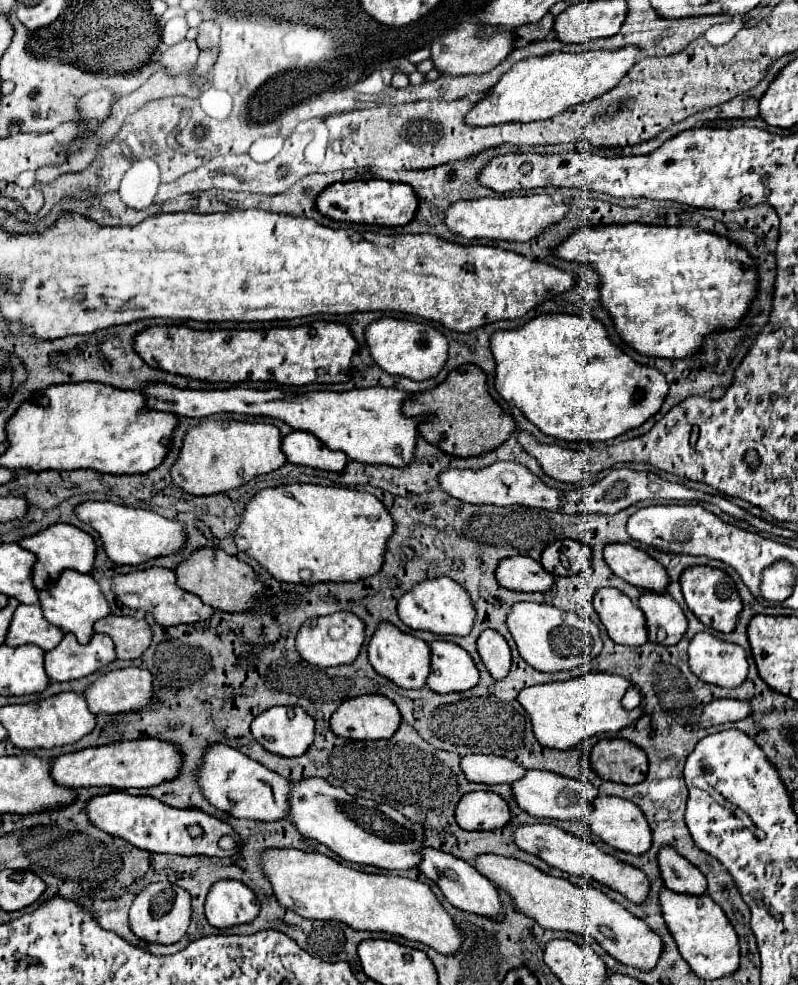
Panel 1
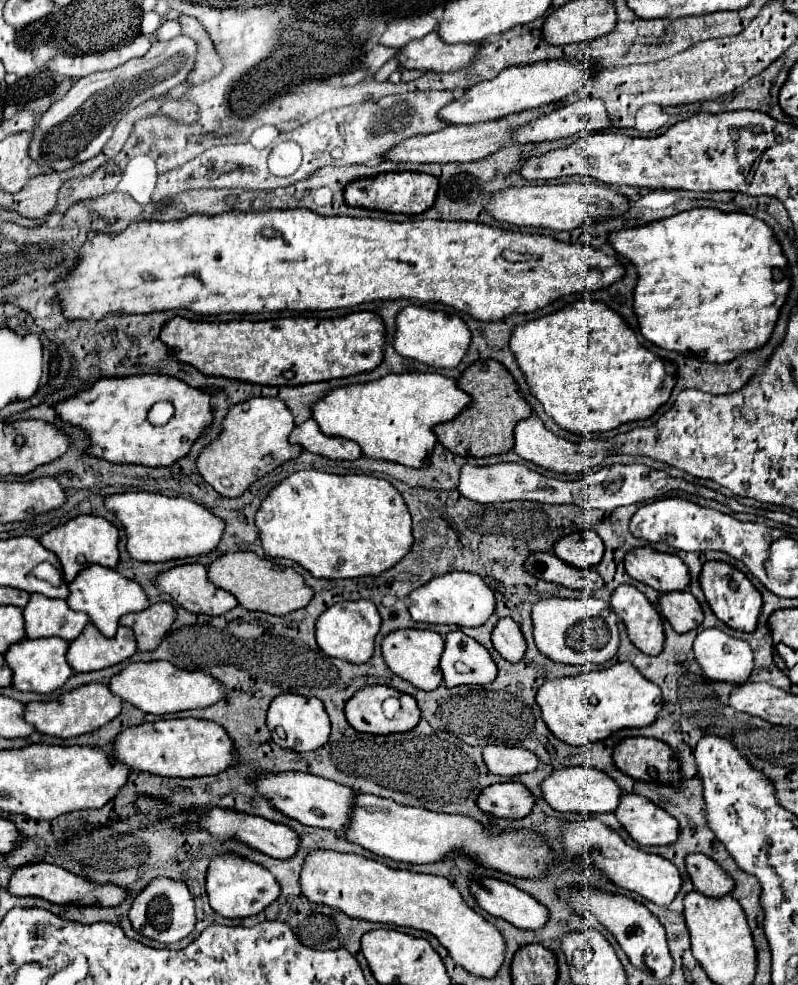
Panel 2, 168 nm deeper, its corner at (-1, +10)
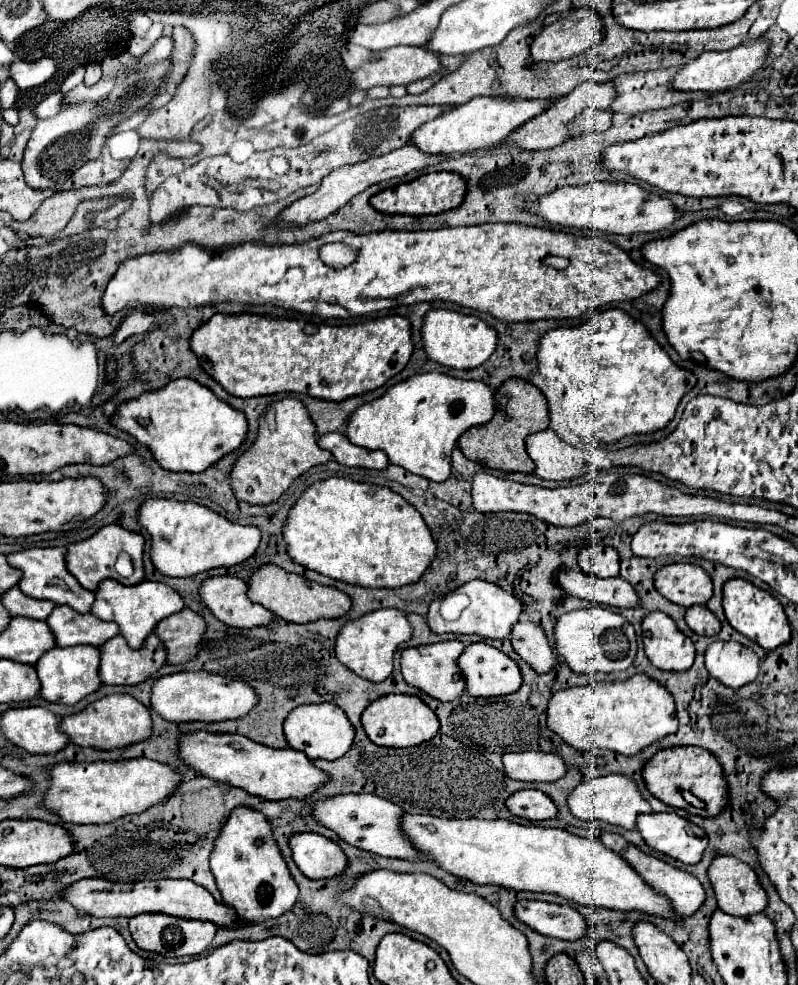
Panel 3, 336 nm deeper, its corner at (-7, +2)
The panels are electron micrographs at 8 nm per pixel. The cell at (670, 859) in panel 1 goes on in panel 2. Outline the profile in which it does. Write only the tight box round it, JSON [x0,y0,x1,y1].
[686,853,734,897]

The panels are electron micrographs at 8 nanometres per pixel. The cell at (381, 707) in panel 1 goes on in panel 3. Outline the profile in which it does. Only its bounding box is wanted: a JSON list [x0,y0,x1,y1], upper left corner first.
[362,695,438,747]

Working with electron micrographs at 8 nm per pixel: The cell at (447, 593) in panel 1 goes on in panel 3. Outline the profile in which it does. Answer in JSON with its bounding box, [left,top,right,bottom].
[426,579,522,639]

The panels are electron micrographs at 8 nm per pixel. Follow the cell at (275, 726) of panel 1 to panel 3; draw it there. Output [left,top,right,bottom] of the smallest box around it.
[284,703,354,761]

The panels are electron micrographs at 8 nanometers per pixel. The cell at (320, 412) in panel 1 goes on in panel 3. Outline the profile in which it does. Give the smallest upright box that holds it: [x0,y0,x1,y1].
[344,371,496,481]

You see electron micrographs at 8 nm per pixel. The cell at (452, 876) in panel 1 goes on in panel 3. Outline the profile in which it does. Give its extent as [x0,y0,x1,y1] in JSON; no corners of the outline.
[514,901,588,941]

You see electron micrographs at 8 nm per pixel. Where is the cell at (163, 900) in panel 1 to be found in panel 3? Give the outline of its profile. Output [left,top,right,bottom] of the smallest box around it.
[130,913,218,957]

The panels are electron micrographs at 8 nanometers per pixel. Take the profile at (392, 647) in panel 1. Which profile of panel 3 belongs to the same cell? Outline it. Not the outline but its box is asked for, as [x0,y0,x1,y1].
[400,641,464,701]

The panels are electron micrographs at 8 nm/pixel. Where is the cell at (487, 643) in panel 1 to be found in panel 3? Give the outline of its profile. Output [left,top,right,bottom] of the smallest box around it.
[510,621,558,673]

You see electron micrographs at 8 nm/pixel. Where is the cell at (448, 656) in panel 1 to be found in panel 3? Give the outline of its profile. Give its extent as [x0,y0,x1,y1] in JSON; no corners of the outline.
[458,643,522,697]

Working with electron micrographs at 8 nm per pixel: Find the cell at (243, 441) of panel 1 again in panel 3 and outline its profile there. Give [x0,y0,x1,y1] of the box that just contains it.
[230,399,332,505]

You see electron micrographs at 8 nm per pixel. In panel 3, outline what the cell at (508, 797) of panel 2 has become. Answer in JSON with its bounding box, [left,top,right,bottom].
[506,791,556,821]

